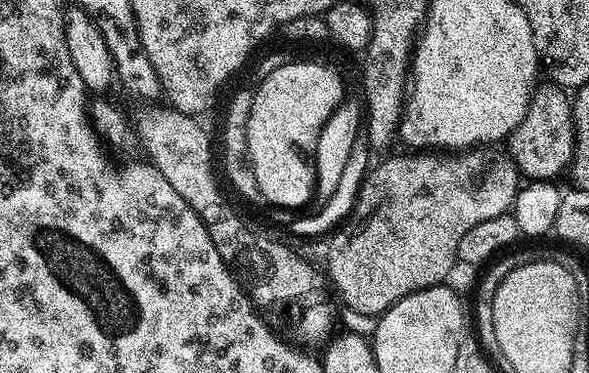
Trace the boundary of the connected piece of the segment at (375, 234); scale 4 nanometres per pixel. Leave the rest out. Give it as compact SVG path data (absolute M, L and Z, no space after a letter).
M462 149L457 153L410 153L414 155L394 155L391 159L386 159L383 163L375 162L365 174L362 186L358 191L358 198L354 203L353 211L348 218L329 236L330 244L326 247L326 271L330 274L330 279L334 282L334 287L338 290L338 295L343 299L345 306L356 313L381 317L386 310L396 301L408 297L417 291L423 291L429 287L436 287L447 282L446 279L453 269L454 263L459 262L458 250L460 240L464 238L464 233L468 229L480 225L480 221L489 221L492 217L500 217L507 214L513 208L514 198L518 196L520 190L520 172L514 166L514 162L507 154L494 151L489 155L486 149Z

